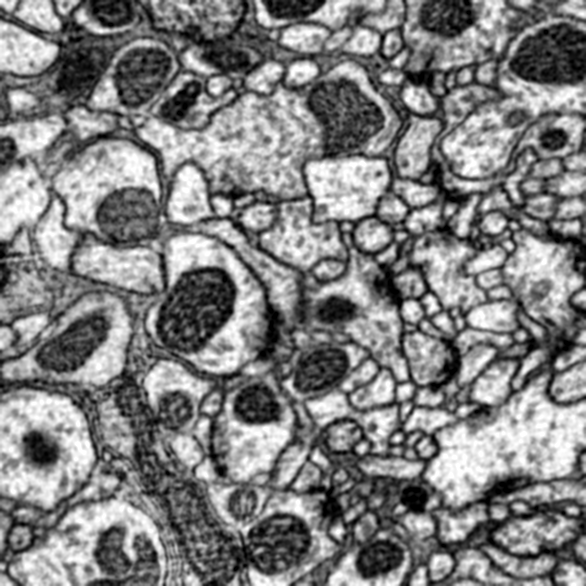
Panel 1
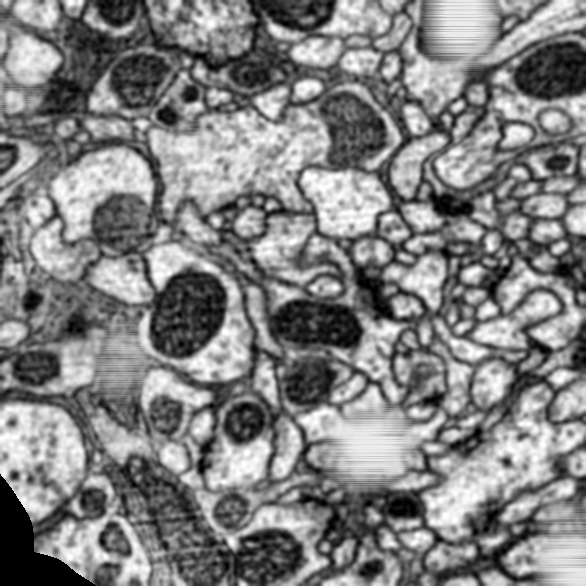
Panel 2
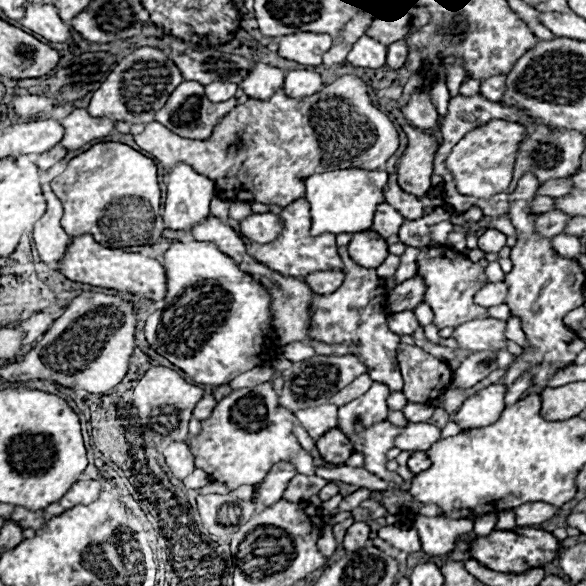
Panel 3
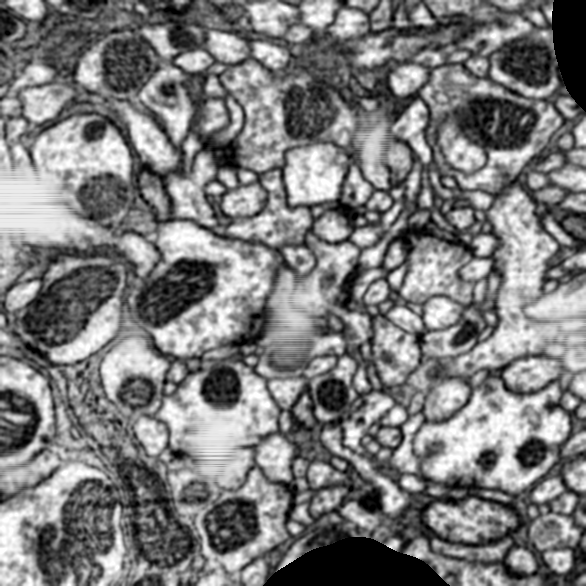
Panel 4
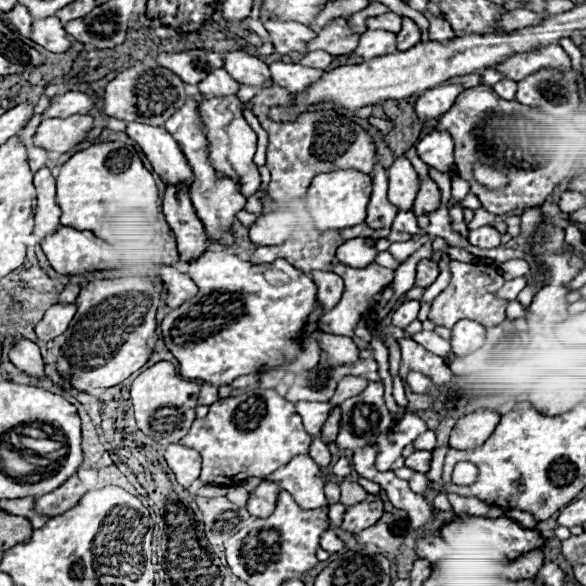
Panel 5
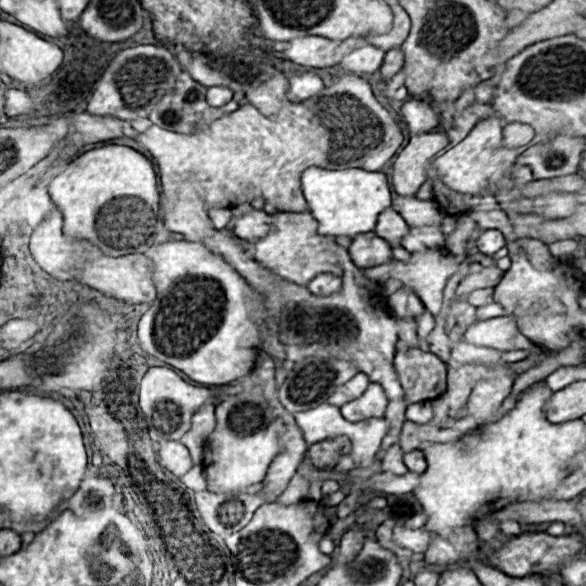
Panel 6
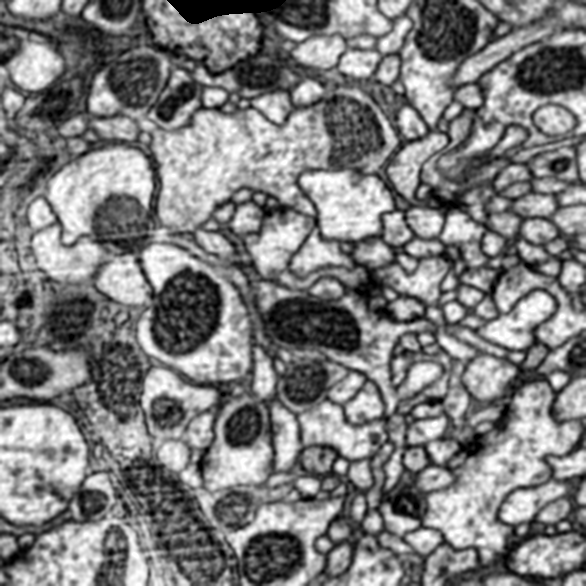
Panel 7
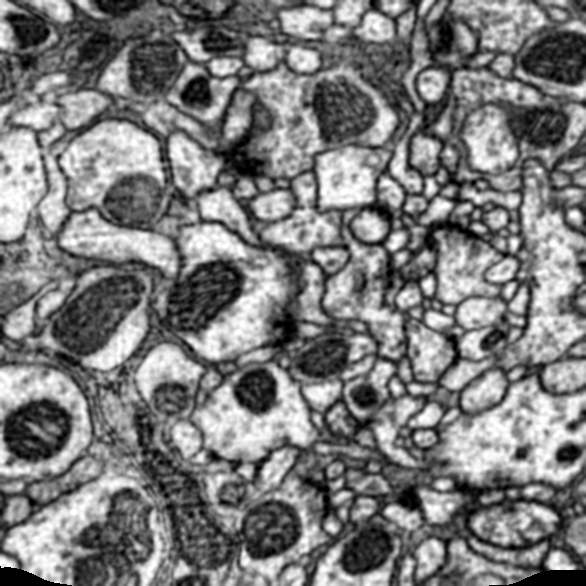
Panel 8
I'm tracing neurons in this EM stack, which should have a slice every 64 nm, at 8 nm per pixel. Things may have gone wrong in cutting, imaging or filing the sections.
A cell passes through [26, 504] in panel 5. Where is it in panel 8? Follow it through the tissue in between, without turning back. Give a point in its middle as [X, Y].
[9, 487]

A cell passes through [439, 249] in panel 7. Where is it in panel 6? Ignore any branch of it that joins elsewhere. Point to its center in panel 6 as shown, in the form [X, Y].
[429, 238]

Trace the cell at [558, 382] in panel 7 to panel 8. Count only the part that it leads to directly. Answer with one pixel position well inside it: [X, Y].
[585, 349]

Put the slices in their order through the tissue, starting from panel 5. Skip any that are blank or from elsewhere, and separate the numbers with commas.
5, 4, 8, 3, 1, 6, 2, 7

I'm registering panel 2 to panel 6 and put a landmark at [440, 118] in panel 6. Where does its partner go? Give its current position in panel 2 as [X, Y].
[440, 118]

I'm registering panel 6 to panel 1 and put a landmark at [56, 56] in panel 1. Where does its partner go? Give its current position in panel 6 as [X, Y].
[59, 60]

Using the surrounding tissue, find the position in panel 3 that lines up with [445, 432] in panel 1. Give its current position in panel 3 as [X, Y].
[436, 448]

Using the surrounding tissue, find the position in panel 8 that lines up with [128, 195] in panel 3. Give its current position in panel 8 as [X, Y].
[134, 172]

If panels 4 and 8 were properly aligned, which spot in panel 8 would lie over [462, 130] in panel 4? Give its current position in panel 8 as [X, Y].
[492, 129]

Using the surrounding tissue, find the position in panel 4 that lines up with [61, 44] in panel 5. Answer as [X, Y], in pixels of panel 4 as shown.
[37, 15]

